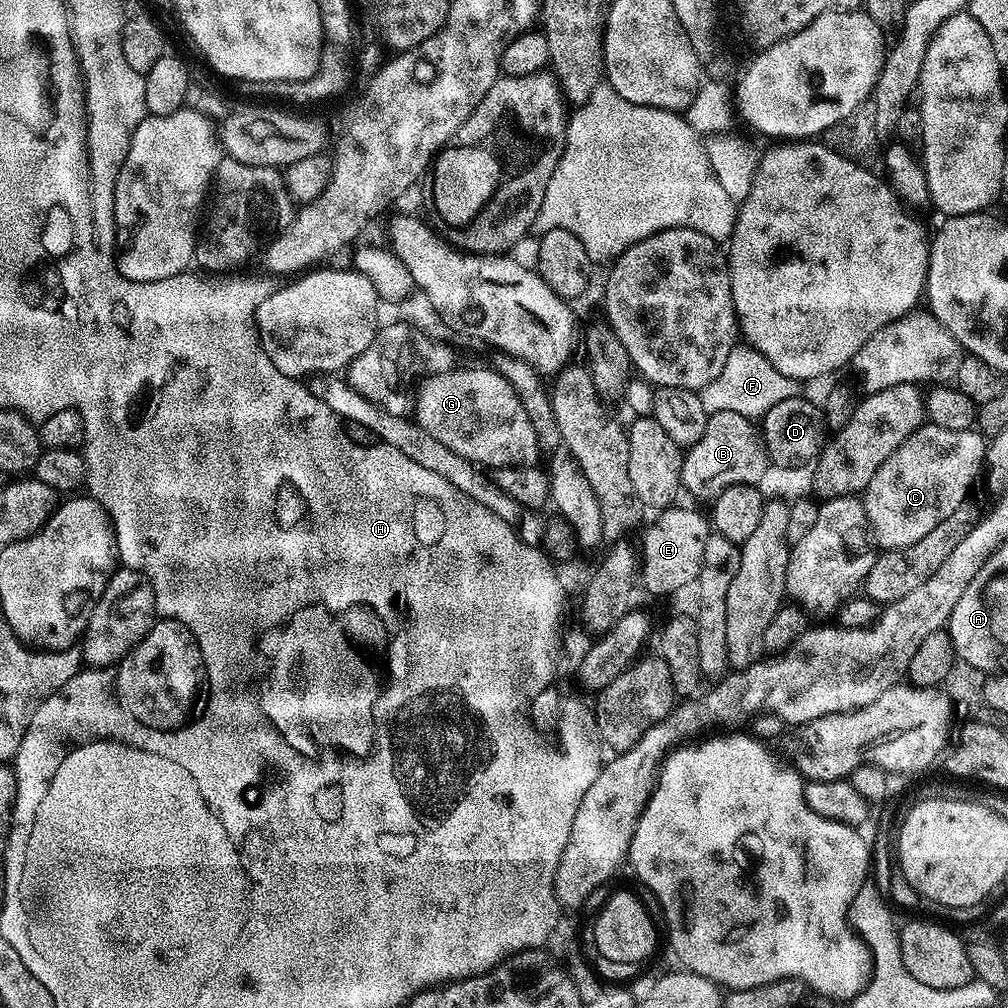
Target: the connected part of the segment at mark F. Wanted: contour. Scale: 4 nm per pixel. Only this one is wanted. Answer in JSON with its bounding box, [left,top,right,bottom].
[699,342,801,418]

